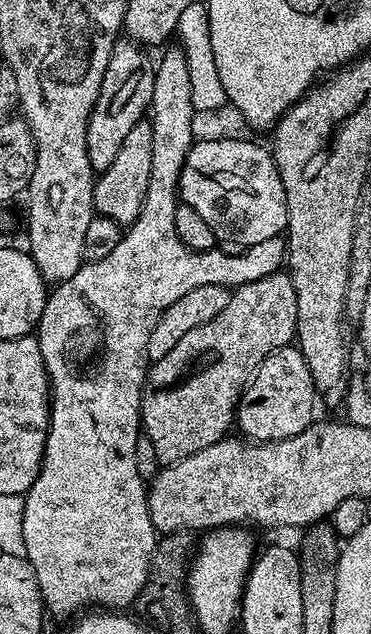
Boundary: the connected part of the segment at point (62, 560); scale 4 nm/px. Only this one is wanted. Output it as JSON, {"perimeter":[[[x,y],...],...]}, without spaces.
{"perimeter":[[[164,48],[162,50],[162,52],[164,51],[163,58],[155,65],[153,99],[149,110],[149,120],[153,131],[153,168],[149,171],[149,191],[145,191],[145,203],[141,203],[141,211],[137,215],[137,219],[133,224],[126,226],[124,235],[117,243],[117,247],[113,247],[113,251],[109,251],[109,255],[105,255],[105,259],[84,263],[77,271],[77,275],[73,275],[73,279],[58,282],[48,292],[45,311],[37,326],[43,366],[47,371],[47,379],[51,383],[51,418],[47,424],[47,442],[45,443],[39,474],[37,479],[33,479],[33,483],[28,487],[23,497],[22,534],[24,535],[27,562],[31,564],[33,571],[37,571],[37,583],[41,587],[43,607],[50,616],[52,613],[55,617],[68,616],[67,618],[70,618],[72,615],[78,614],[80,611],[90,610],[92,607],[102,607],[107,611],[123,611],[128,608],[126,605],[134,606],[138,602],[141,587],[145,587],[145,579],[149,575],[149,563],[155,550],[157,534],[151,522],[151,512],[147,506],[148,486],[141,475],[137,473],[136,450],[137,441],[141,436],[143,387],[147,384],[147,370],[149,368],[147,348],[149,347],[149,339],[157,327],[157,319],[161,319],[161,315],[165,315],[165,311],[169,307],[173,307],[173,303],[177,303],[177,299],[181,299],[181,295],[189,295],[189,291],[193,291],[193,287],[224,285],[228,291],[231,291],[237,285],[257,283],[257,279],[265,279],[267,275],[280,272],[287,259],[287,242],[282,236],[264,239],[261,243],[253,243],[240,248],[238,251],[231,251],[235,253],[219,253],[220,251],[198,253],[185,247],[185,243],[181,243],[175,223],[177,207],[181,203],[179,180],[181,179],[181,171],[185,167],[185,159],[197,140],[197,134],[195,134],[197,114],[193,107],[193,86],[189,84],[189,63],[185,63],[182,48],[174,48]]]}

